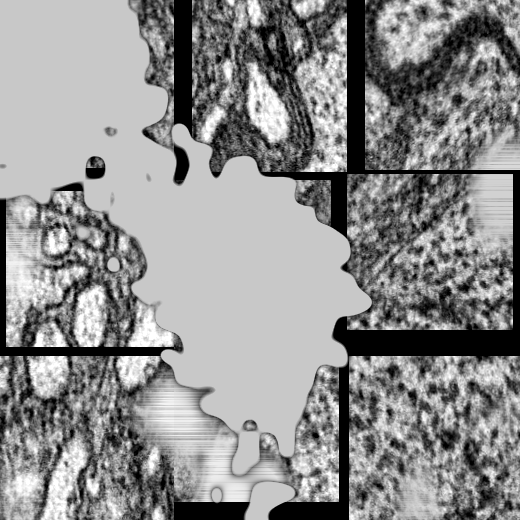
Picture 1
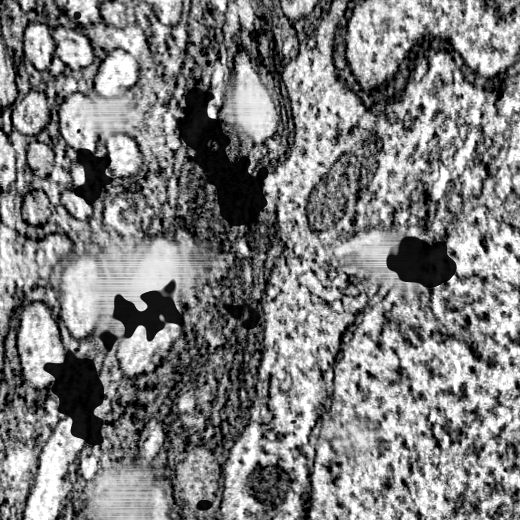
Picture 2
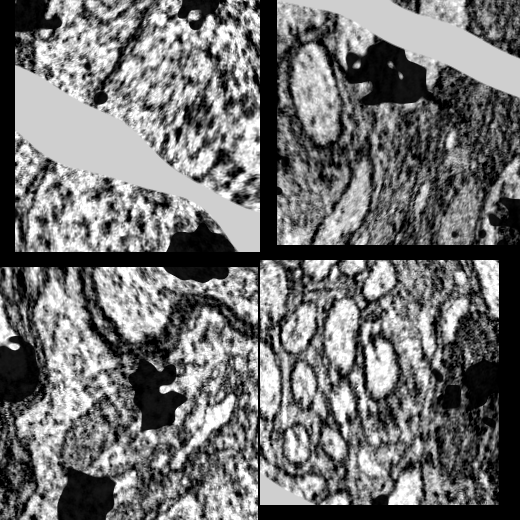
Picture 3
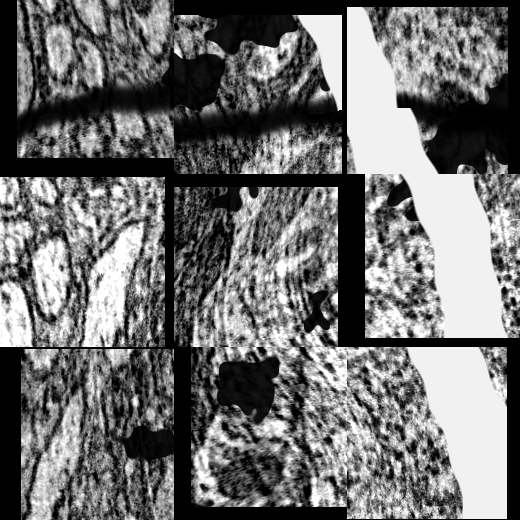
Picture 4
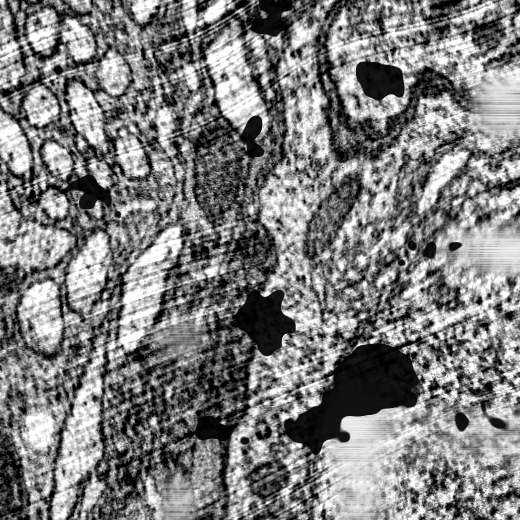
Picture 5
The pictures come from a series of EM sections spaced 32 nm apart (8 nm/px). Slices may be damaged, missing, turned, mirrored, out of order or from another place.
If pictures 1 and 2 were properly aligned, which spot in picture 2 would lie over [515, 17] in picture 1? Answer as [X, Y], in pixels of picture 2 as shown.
[466, 28]

